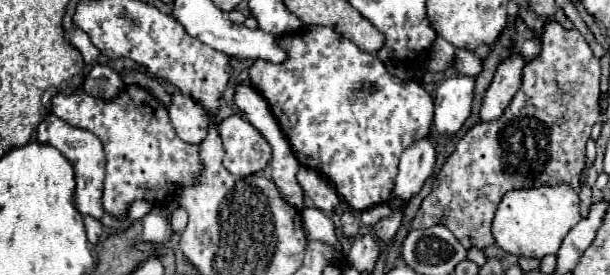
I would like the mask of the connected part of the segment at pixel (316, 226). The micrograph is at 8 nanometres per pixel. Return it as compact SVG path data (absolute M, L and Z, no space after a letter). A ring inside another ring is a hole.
M305 208L301 212L301 218L303 218L303 230L305 230L305 234L311 240L327 242L327 244L335 246L337 252L343 252L341 238L335 234L335 226L333 226L331 218L323 210L319 210L319 208Z

